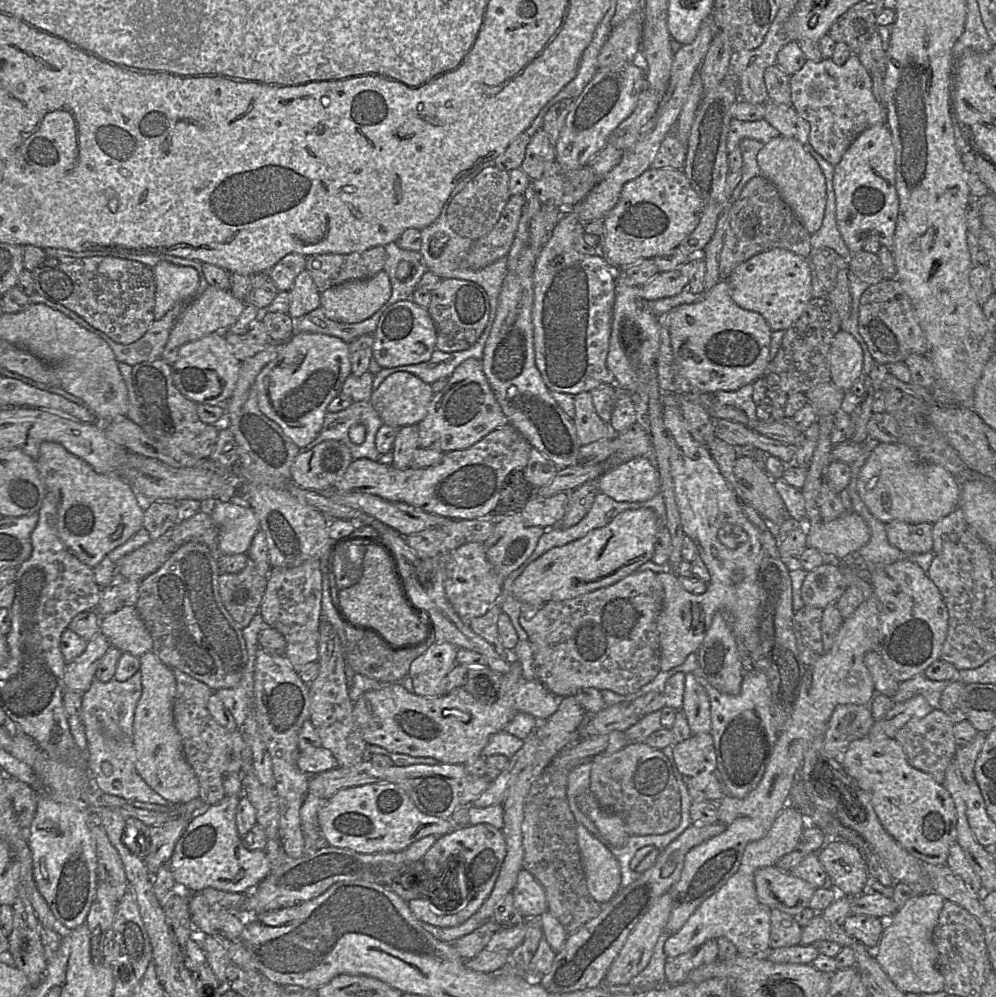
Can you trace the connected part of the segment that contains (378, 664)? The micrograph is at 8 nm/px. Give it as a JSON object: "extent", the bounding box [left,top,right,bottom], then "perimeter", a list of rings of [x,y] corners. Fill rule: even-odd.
{"extent":[321,573,435,688],"perimeter":[[[328,573],[322,574],[322,600],[321,600],[321,620],[329,622],[336,630],[337,634],[339,635],[341,642],[344,646],[345,651],[345,658],[346,658],[346,677],[347,677],[347,685],[349,688],[349,684],[351,681],[351,678],[354,674],[360,674],[367,676],[369,678],[372,678],[374,680],[377,680],[381,682],[382,684],[390,684],[390,683],[400,683],[402,679],[404,679],[406,676],[409,675],[409,668],[413,660],[415,660],[417,657],[419,657],[421,654],[423,654],[426,649],[435,642],[435,639],[433,638],[426,644],[414,648],[414,649],[408,649],[408,650],[400,650],[396,651],[391,649],[387,645],[387,641],[385,638],[374,628],[367,628],[367,629],[355,629],[352,627],[349,623],[341,620],[338,617],[337,613],[337,607],[334,605],[332,596],[330,593],[330,585],[329,585],[329,577]]]}

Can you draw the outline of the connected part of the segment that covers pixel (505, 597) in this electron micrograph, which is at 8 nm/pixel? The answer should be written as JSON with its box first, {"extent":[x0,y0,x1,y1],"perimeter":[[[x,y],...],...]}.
{"extent":[500,565,537,641],"perimeter":[[[521,565],[514,571],[512,571],[508,577],[504,579],[502,585],[502,594],[500,595],[501,612],[507,614],[511,620],[511,623],[517,633],[520,641],[528,640],[527,632],[521,627],[519,618],[525,614],[525,619],[530,619],[537,612],[536,608],[532,608],[528,604],[520,605],[510,594],[510,587],[514,580],[524,571],[528,565]]]}

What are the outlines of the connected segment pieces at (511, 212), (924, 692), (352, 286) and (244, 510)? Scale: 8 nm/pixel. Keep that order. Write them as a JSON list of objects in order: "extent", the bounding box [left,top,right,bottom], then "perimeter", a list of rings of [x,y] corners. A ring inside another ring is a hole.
[{"extent":[459,195,524,270],"perimeter":[[[523,195],[510,196],[492,230],[473,241],[470,249],[461,254],[459,268],[479,270],[507,257],[518,229],[524,204]]]},{"extent":[893,674,951,709],"perimeter":[[[918,674],[915,677],[899,683],[899,689],[893,696],[895,703],[904,702],[914,695],[922,695],[934,709],[939,709],[939,701],[945,687],[951,681],[933,681]]]},{"extent":[320,271,390,324],"perimeter":[[[380,271],[371,278],[348,281],[320,293],[320,307],[330,320],[354,324],[375,314],[390,296],[389,277]]]},{"extent":[209,502,260,555],"perimeter":[[[212,502],[209,506],[209,513],[218,529],[218,551],[226,555],[247,553],[254,535],[260,530],[257,516],[247,502]]]}]

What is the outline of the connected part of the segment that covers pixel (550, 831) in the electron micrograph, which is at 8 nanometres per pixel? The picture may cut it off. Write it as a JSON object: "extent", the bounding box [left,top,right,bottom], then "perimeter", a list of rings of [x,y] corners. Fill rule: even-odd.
{"extent":[521,764,603,934],"perimeter":[[[550,764],[532,784],[524,804],[521,826],[523,837],[523,869],[530,872],[543,886],[548,911],[562,924],[568,934],[573,933],[589,920],[596,917],[603,905],[590,895],[581,863],[576,838],[576,820],[567,799],[568,769],[556,769]]]}

